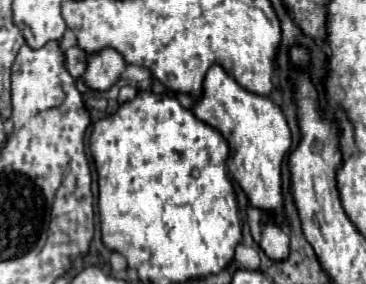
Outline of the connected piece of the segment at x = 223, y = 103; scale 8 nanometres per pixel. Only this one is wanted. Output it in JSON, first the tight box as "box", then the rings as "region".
{"box":[194,66,292,222],"region":[[[212,66],[204,80],[204,96],[196,102],[194,114],[202,122],[220,130],[228,140],[228,170],[246,192],[250,204],[260,206],[260,210],[272,210],[272,214],[284,222],[282,158],[292,146],[292,132],[282,110],[270,98],[244,90],[220,66]]]}

